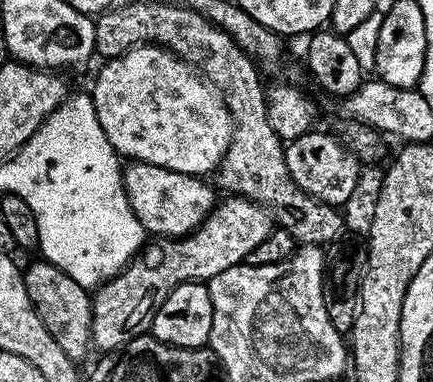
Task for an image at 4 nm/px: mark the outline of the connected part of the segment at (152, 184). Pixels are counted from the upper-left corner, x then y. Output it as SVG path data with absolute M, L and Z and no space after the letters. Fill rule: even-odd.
M133 160L124 167L123 177L127 200L139 224L150 235L182 238L201 225L214 209L214 187L209 187L205 180L192 174Z

